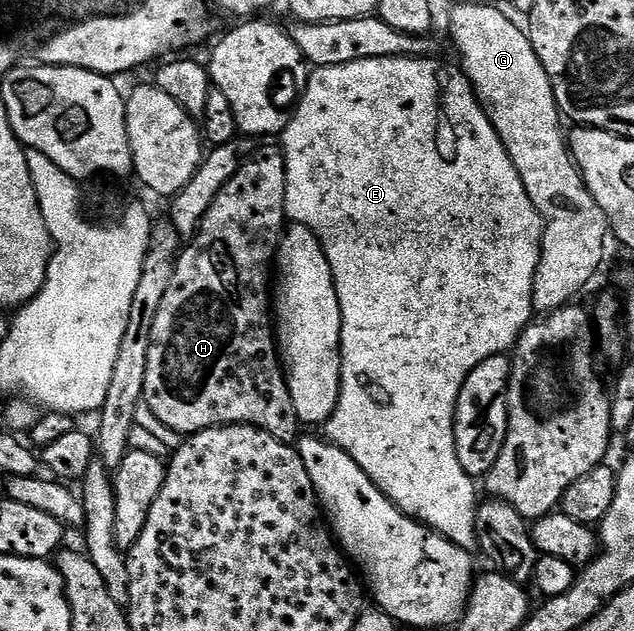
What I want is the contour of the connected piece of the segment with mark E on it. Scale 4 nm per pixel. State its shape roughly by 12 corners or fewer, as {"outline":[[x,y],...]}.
{"outline":[[457,64],[311,72],[286,216],[342,312],[325,440],[478,543],[454,442],[542,216]]}

